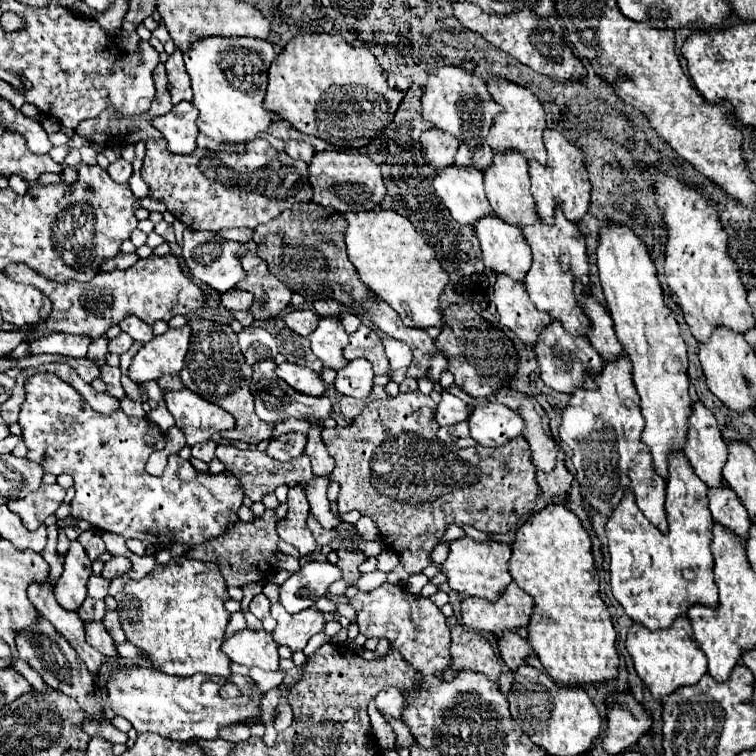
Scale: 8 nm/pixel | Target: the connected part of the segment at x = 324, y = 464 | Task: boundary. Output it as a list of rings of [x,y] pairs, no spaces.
[[[305,417],[305,421],[309,421],[311,429],[307,431],[307,447],[305,447],[305,455],[309,455],[311,465],[313,465],[313,477],[329,477],[335,461],[333,457],[327,453],[323,441],[321,441],[321,421],[319,419],[309,419]]]

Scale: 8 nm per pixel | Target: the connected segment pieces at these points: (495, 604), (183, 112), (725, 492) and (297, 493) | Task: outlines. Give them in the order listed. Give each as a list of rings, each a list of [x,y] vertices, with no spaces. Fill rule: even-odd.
[[[509,583],[497,601],[467,597],[461,601],[461,621],[475,631],[503,633],[505,629],[527,627],[531,617],[531,597],[515,583]]]
[[[179,103],[167,115],[155,117],[151,125],[161,131],[171,153],[193,153],[199,135],[197,115],[191,103]]]
[[[729,487],[709,489],[709,509],[715,523],[725,527],[729,533],[741,537],[743,541],[749,539],[751,521],[747,521],[747,513],[743,513],[739,497],[735,497],[735,493],[731,493]]]
[[[295,485],[289,489],[287,505],[289,505],[287,515],[277,521],[277,533],[283,541],[293,545],[301,553],[301,557],[309,557],[315,553],[317,543],[307,527],[309,503],[307,503],[303,487]]]

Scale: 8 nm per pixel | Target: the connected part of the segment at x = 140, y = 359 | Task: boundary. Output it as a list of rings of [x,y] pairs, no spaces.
[[[185,325],[181,329],[169,329],[165,335],[153,337],[143,349],[133,357],[127,375],[135,383],[157,381],[163,375],[179,375],[189,349],[191,329]]]

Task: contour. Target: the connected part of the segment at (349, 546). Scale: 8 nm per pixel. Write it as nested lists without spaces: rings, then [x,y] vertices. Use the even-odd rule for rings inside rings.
[[[343,541],[341,547],[337,549],[337,557],[339,557],[339,569],[343,571],[343,579],[349,583],[349,585],[355,585],[355,581],[359,579],[359,565],[367,559],[359,547],[353,543],[353,541]]]

